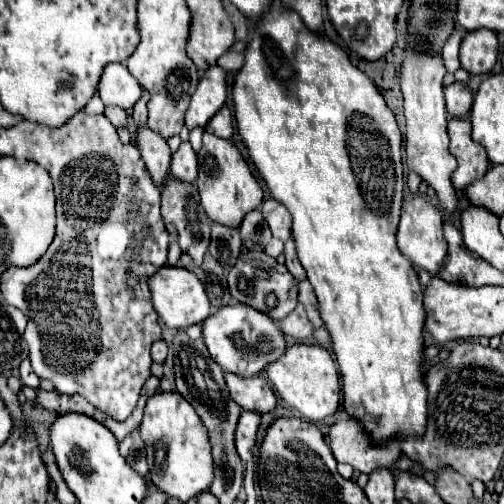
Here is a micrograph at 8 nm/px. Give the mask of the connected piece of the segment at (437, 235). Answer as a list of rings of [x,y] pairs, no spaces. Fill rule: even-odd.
[[[407,196],[403,202],[403,212],[401,212],[401,222],[399,222],[399,230],[397,230],[397,244],[399,250],[403,252],[403,256],[421,270],[427,270],[431,276],[437,276],[445,254],[447,254],[447,244],[445,238],[441,238],[441,210],[437,206],[433,206],[431,202],[427,202],[421,196]]]

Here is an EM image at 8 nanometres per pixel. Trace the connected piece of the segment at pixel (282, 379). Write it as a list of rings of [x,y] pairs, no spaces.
[[[293,344],[285,350],[285,354],[271,362],[267,368],[267,378],[273,384],[275,392],[283,398],[287,406],[297,410],[305,420],[321,422],[331,416],[341,400],[341,382],[339,370],[333,354],[319,344]]]

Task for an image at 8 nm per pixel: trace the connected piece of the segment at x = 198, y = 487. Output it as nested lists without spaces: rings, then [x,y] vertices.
[[[157,390],[153,396],[149,396],[139,432],[145,442],[149,480],[153,480],[159,490],[163,490],[167,496],[179,498],[181,502],[195,498],[197,492],[209,490],[213,480],[209,436],[201,420],[197,420],[193,406],[179,392]]]

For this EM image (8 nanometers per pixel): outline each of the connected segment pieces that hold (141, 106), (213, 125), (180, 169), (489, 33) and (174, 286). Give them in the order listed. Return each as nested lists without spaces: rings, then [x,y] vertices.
[[[143,92],[141,100],[133,106],[133,120],[135,120],[135,124],[147,122],[147,100],[149,100],[149,92]]]
[[[223,106],[207,124],[207,132],[219,136],[219,138],[231,138],[233,136],[233,120],[227,106]]]
[[[181,142],[179,150],[171,158],[171,174],[189,182],[197,180],[197,154],[189,142]]]
[[[475,30],[467,32],[461,42],[461,68],[469,74],[485,74],[491,72],[499,56],[499,44],[493,30]]]
[[[163,266],[159,272],[149,276],[149,290],[151,290],[151,302],[159,318],[173,330],[191,326],[191,324],[201,324],[209,316],[209,300],[203,290],[203,284],[199,278],[181,268],[181,266]]]

